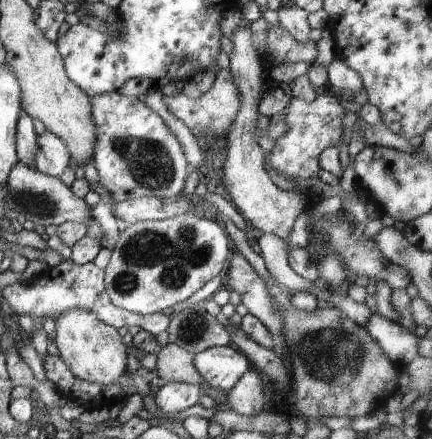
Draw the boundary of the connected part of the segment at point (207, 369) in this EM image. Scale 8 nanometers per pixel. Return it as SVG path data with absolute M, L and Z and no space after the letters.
M213 346L194 354L195 367L205 383L217 389L231 389L251 369L250 361L237 347Z

